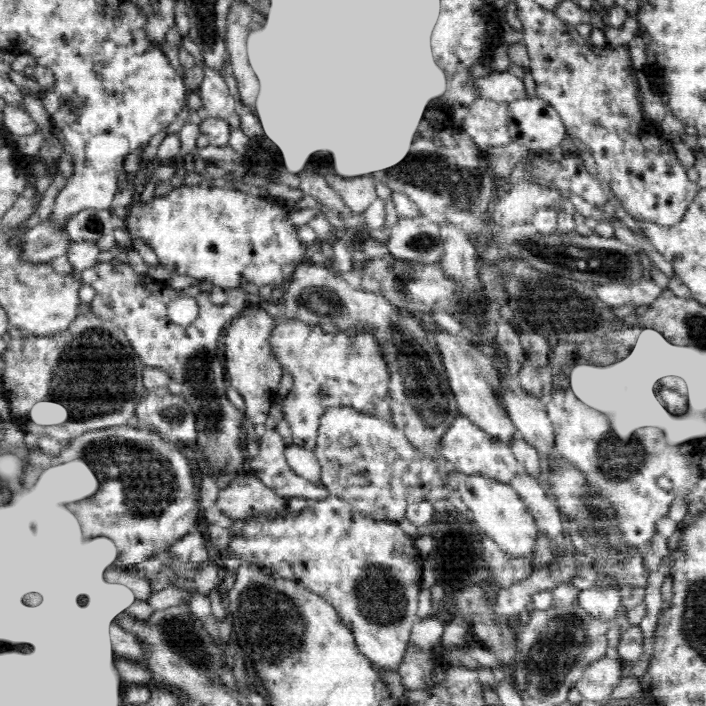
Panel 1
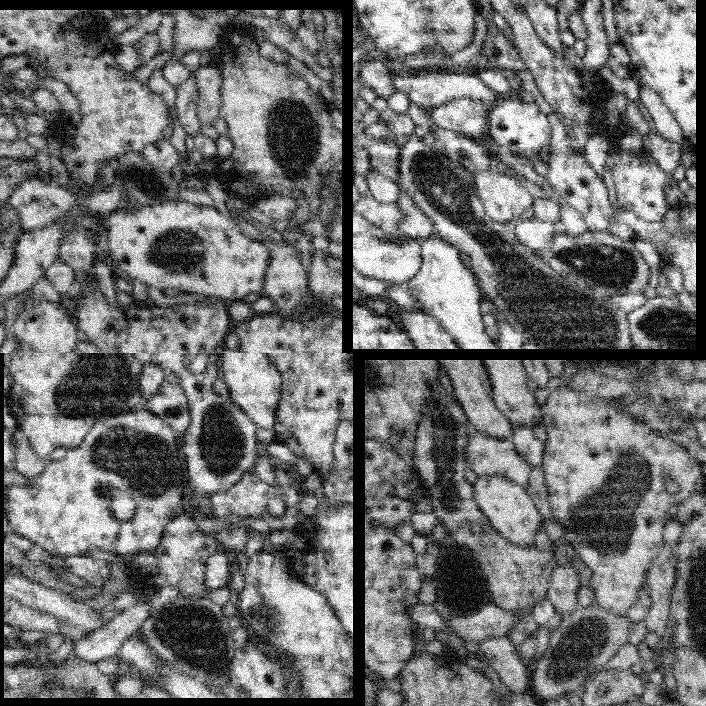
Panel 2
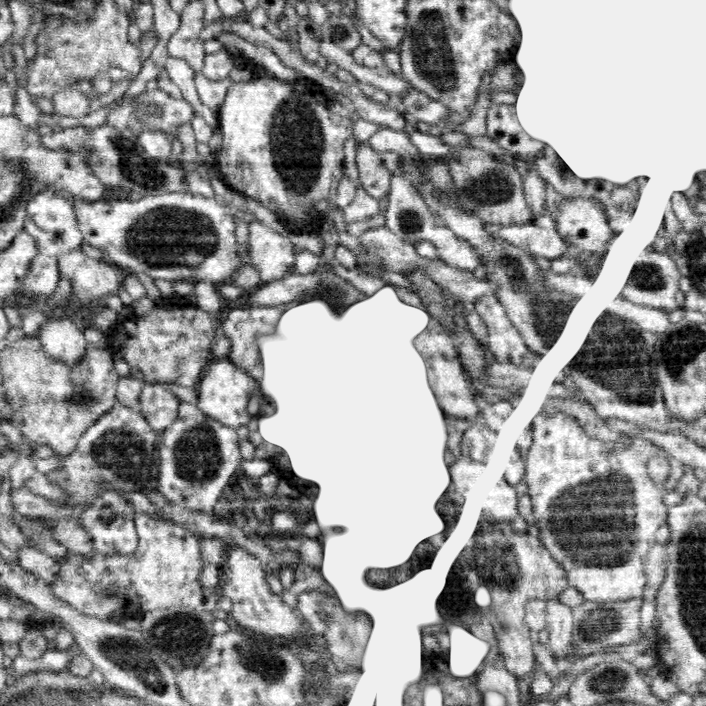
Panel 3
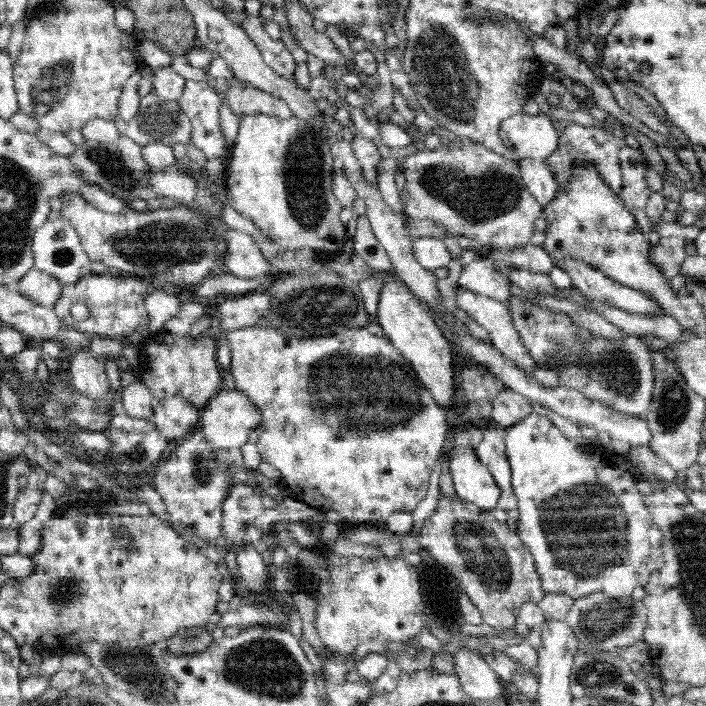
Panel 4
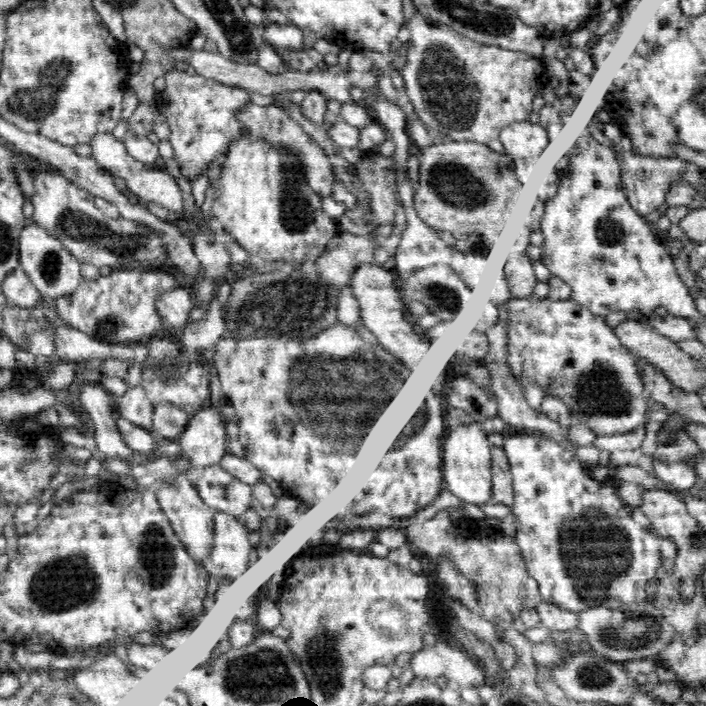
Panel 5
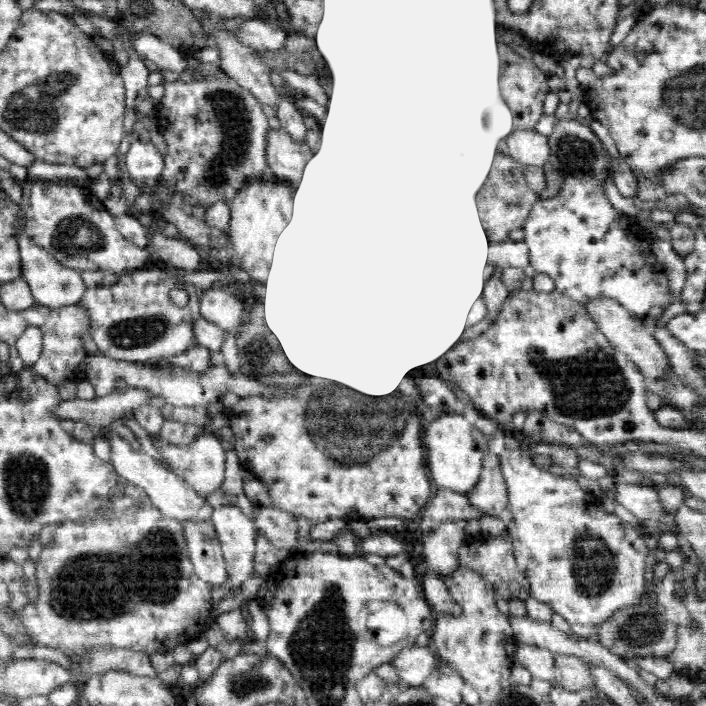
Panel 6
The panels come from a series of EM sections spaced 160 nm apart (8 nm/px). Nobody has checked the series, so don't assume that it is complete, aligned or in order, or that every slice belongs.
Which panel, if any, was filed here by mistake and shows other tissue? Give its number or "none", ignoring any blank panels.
none

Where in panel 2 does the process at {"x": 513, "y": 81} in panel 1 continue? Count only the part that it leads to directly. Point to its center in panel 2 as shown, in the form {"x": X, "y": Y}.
{"x": 433, "y": 89}

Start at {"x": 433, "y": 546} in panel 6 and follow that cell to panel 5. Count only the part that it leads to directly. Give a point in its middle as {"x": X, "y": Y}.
{"x": 462, "y": 589}

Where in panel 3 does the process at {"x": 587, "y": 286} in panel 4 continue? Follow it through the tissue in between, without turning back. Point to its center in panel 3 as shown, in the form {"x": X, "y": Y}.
{"x": 545, "y": 243}

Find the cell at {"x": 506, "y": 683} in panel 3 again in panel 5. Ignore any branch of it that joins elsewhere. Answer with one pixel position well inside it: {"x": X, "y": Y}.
{"x": 443, "y": 660}

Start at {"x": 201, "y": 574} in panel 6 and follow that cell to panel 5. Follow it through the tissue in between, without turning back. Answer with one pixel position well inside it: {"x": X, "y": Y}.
{"x": 192, "y": 520}

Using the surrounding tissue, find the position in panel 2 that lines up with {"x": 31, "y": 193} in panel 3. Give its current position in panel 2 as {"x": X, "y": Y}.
{"x": 32, "y": 210}

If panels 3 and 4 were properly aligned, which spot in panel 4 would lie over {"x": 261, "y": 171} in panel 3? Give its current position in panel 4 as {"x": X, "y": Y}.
{"x": 269, "y": 175}

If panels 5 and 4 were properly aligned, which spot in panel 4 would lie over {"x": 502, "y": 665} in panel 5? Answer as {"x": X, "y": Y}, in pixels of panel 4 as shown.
{"x": 500, "y": 664}

